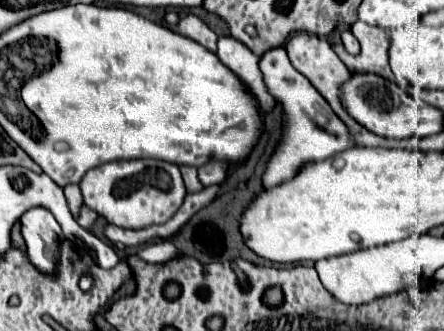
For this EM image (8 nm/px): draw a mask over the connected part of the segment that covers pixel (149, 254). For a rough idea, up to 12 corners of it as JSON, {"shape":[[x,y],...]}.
{"shape":[[169,241],[137,251],[145,263],[167,263],[179,249]]}

